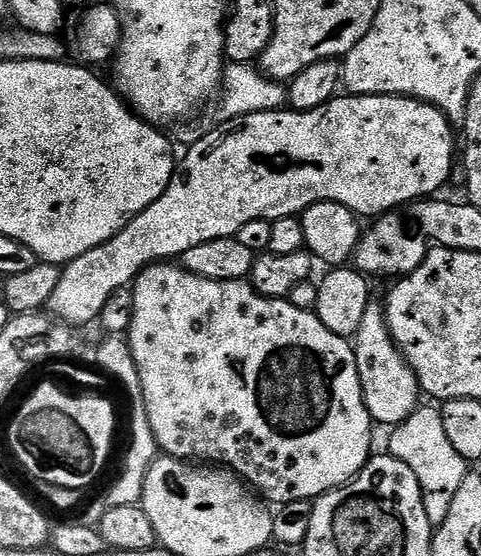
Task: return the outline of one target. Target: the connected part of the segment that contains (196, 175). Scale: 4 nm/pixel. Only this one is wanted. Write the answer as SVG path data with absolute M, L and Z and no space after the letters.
M338 95L333 100L328 101L323 107L315 107L314 109L295 109L292 107L282 107L275 111L267 111L266 113L252 113L251 115L243 115L242 117L231 117L220 122L218 129L210 131L206 137L201 137L189 150L185 153L185 158L178 160L175 165L175 172L171 183L167 183L167 191L163 191L163 195L159 195L159 199L155 199L155 203L151 203L151 207L147 207L139 215L135 215L135 219L131 219L131 223L127 223L127 227L123 227L111 239L107 239L107 243L103 243L99 247L95 247L91 251L87 251L83 255L79 255L75 260L70 261L68 265L61 269L61 278L59 279L59 287L55 287L55 295L51 295L47 309L52 316L68 323L70 326L89 325L100 318L103 307L107 301L120 289L132 286L138 275L154 263L165 263L170 259L180 259L187 251L191 251L191 247L199 247L199 243L211 243L211 239L223 239L224 237L235 237L239 231L239 227L247 227L247 223L252 221L271 221L275 222L284 217L295 217L305 212L315 203L320 201L330 201L331 203L339 203L343 207L347 207L358 218L376 219L383 213L389 213L392 209L400 209L412 202L422 199L432 198L445 185L445 180L453 173L453 132L454 126L450 124L448 118L445 117L443 110L437 109L435 106L423 100L417 100L414 97L406 96L372 96L360 97L350 95Z

